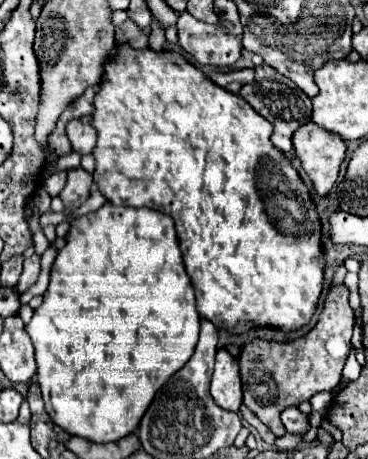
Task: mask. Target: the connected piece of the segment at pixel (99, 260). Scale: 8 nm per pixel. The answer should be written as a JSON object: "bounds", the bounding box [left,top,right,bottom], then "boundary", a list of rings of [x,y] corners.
{"bounds":[26,202,200,442],"boundary":[[[106,202],[100,210],[78,216],[70,222],[70,232],[66,236],[64,248],[58,252],[52,270],[50,270],[50,284],[48,290],[44,292],[42,306],[34,310],[34,316],[30,324],[26,326],[28,336],[32,338],[34,344],[34,354],[36,354],[36,364],[38,364],[38,382],[42,390],[42,398],[46,404],[46,410],[60,428],[64,428],[72,436],[82,436],[92,442],[116,442],[136,430],[140,424],[140,418],[144,416],[146,408],[150,406],[154,394],[166,384],[166,380],[178,372],[194,354],[196,342],[198,342],[198,330],[200,330],[200,316],[196,310],[196,298],[194,298],[194,288],[190,284],[190,278],[184,270],[182,262],[182,252],[178,246],[176,230],[172,218],[168,214],[160,214],[150,208],[130,208],[130,206],[112,206]]]}

